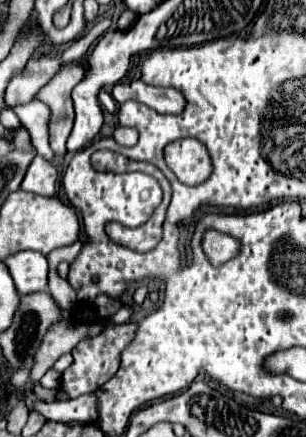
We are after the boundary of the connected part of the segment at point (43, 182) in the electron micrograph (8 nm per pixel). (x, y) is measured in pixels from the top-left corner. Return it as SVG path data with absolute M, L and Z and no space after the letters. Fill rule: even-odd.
M35 156L31 162L25 180L21 182L21 188L33 194L45 194L45 196L55 196L57 188L57 168L47 162L43 156Z

